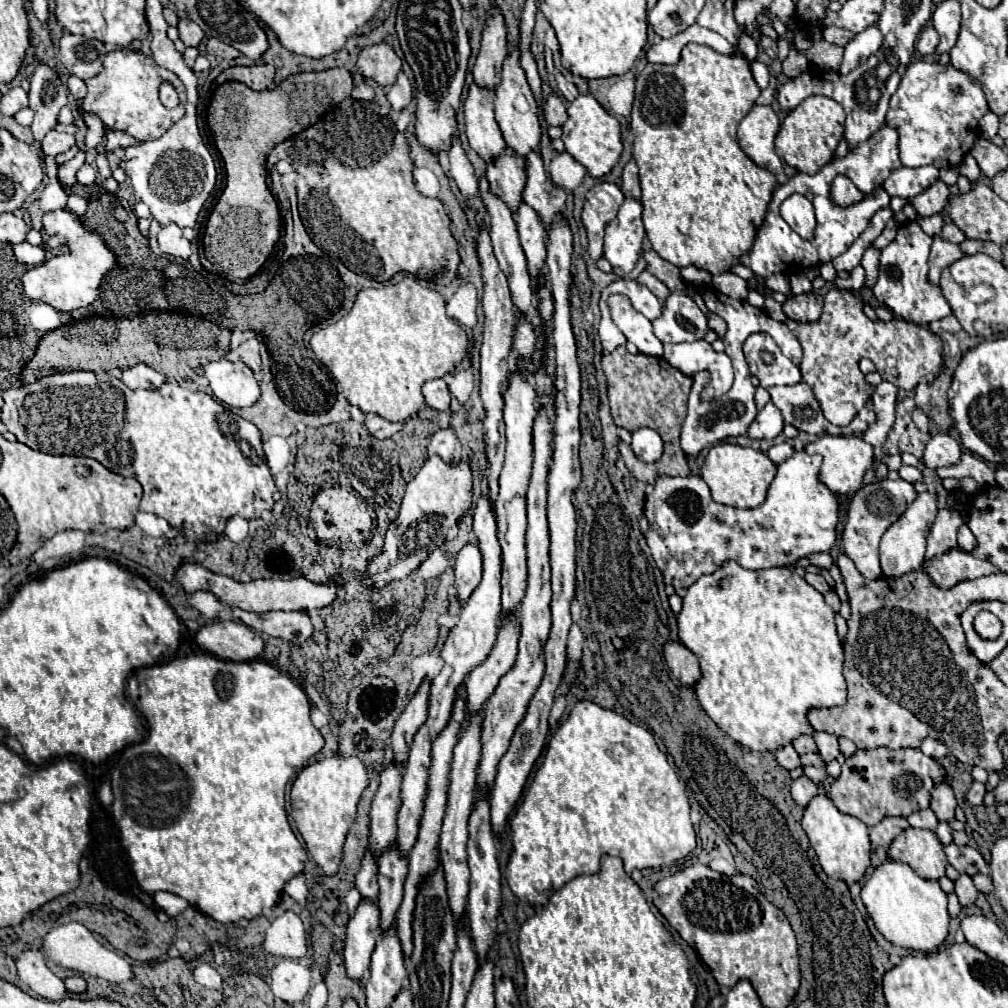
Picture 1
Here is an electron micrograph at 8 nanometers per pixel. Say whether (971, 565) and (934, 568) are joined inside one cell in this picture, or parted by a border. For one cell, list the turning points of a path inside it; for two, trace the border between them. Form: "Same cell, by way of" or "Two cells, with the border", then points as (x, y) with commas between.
Same cell, by way of (965, 559)

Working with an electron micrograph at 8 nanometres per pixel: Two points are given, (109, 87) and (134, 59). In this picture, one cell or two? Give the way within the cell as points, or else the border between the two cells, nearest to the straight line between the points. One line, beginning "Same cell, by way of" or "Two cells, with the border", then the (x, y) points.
Same cell, by way of (118, 73)

